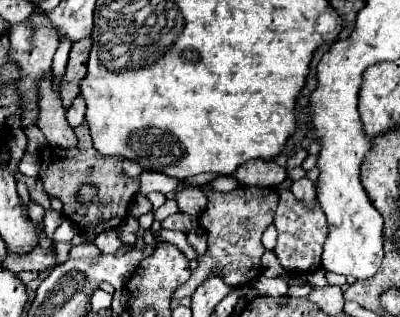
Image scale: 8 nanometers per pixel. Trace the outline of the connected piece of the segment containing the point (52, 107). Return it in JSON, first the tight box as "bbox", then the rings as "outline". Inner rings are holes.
{"bbox":[38,75,78,149],"outline":[[[50,75],[42,81],[40,87],[40,117],[38,117],[38,127],[42,129],[44,137],[52,147],[62,147],[70,149],[78,145],[78,137],[72,131],[72,127],[66,123],[64,117],[64,107],[60,103],[58,95],[50,95]]]}

